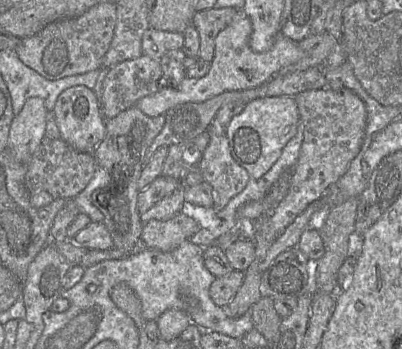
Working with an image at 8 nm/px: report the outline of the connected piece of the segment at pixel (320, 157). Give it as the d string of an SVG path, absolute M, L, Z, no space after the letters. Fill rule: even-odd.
M347 88L311 89L294 98L303 126L303 143L298 161L292 169L289 191L278 206L269 212L270 224L278 235L345 174L351 161L360 152L367 123L364 102Z

